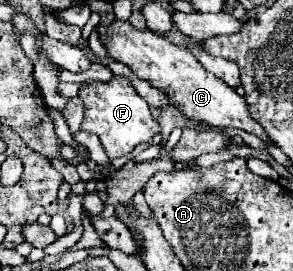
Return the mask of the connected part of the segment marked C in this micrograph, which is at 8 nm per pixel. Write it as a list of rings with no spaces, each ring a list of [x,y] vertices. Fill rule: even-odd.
[[[115,19],[113,25],[109,25],[109,27],[99,27],[99,35],[107,35],[107,41],[103,41],[103,45],[107,47],[109,57],[129,65],[133,69],[133,73],[137,77],[149,81],[151,87],[167,91],[171,105],[179,105],[183,115],[187,115],[191,119],[207,121],[213,127],[243,129],[247,133],[257,135],[259,139],[263,139],[267,143],[273,143],[269,139],[269,135],[265,133],[265,129],[261,127],[261,123],[249,113],[247,101],[241,95],[237,95],[237,91],[233,87],[225,85],[219,77],[213,77],[213,73],[205,71],[187,49],[175,47],[169,39],[165,39],[149,29],[139,31],[133,25],[129,25],[127,21],[119,21],[119,19]]]

